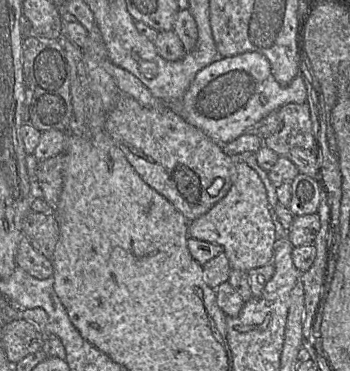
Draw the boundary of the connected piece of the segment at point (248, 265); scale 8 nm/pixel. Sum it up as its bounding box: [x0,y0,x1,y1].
[188,160,276,273]

